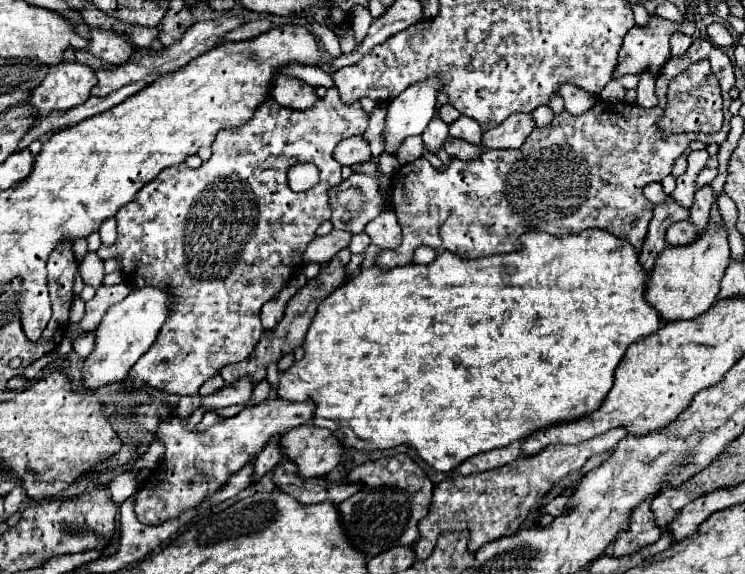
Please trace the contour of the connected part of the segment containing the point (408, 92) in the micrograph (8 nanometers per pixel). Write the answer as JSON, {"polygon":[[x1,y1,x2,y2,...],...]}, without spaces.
{"polygon":[[434,73,424,81,410,85,394,101,390,101,384,129,388,153,396,153,398,145,406,137,420,135,428,127,428,123,436,115,436,97,440,93,440,87,442,79]]}

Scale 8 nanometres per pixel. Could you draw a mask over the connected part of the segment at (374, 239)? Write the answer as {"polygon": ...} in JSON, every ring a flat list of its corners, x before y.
{"polygon":[[386,209,376,219,372,219,366,225,366,235,370,237,370,243,378,245,380,249,396,249,402,241,402,233,394,211]]}

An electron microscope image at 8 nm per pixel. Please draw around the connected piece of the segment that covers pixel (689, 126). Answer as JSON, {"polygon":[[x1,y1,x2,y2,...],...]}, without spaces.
{"polygon":[[706,59,690,65,686,71,676,75,668,85,666,99,668,99,668,103,658,121,658,129,672,134,691,132,711,134,720,131,720,127,722,127,722,95,720,95,718,77,712,73,710,63]]}

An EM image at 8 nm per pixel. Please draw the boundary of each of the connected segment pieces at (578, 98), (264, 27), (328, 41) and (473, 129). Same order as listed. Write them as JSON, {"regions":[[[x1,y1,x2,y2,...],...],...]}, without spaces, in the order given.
{"regions":[[[562,83,564,87,560,87,560,95,564,100,564,108,572,113,584,113,584,109,588,109,590,105,596,103,596,97,590,95,586,89,580,91,580,87,574,87,574,85,568,85,568,83]],[[258,19,258,21,250,21,238,29,234,29,230,35,226,35,226,41,246,41,252,39,260,33,266,33,270,27,274,27,274,23,270,19]],[[312,22,310,27,312,32,322,41,325,51,333,58,339,57,342,54,339,41,333,31,317,22]],[[458,117,454,121,454,125,450,125,450,137,462,137,466,141,472,141,472,143,480,143,482,139,482,129,480,125,470,119,470,117]]]}

